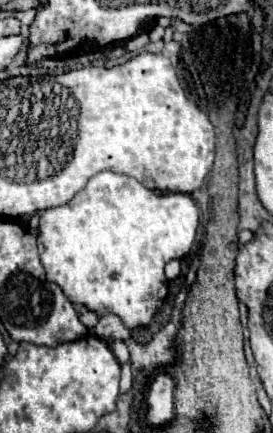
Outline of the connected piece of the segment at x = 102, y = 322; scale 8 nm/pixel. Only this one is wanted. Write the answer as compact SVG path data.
M114 314L102 316L98 320L98 324L94 328L90 328L90 334L104 340L108 346L116 340L128 340L132 336L132 332L128 328L124 328L124 324L120 322L120 318L116 318Z

